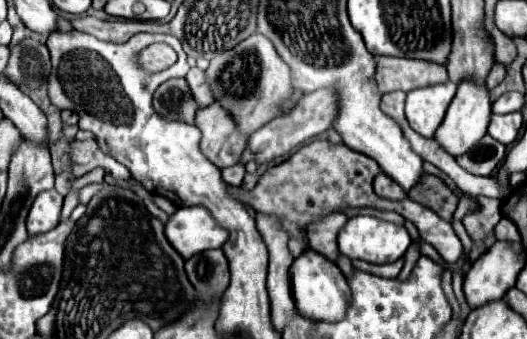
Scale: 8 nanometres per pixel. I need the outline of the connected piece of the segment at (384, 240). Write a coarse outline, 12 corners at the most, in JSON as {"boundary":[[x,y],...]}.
{"boundary":[[354,216],[338,234],[350,260],[396,262],[412,244],[404,226]]}

